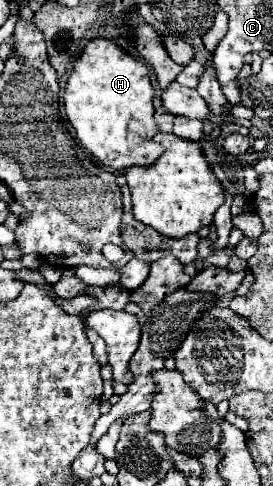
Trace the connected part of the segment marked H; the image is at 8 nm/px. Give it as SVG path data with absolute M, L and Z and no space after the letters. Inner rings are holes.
M94 38L76 58L64 90L64 108L80 144L96 158L114 170L130 166L148 166L164 152L154 144L152 136L158 132L152 118L154 90L150 86L148 66L126 54L114 40Z

